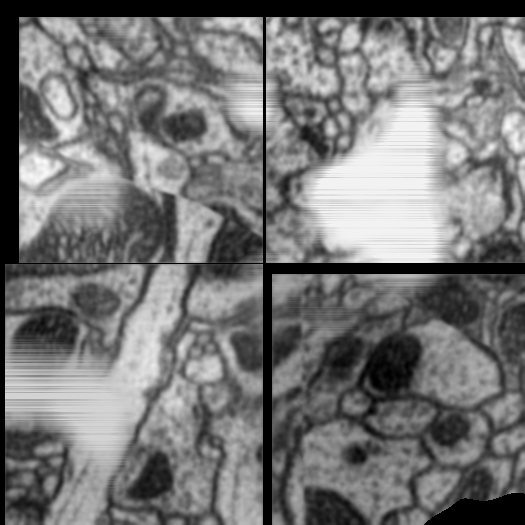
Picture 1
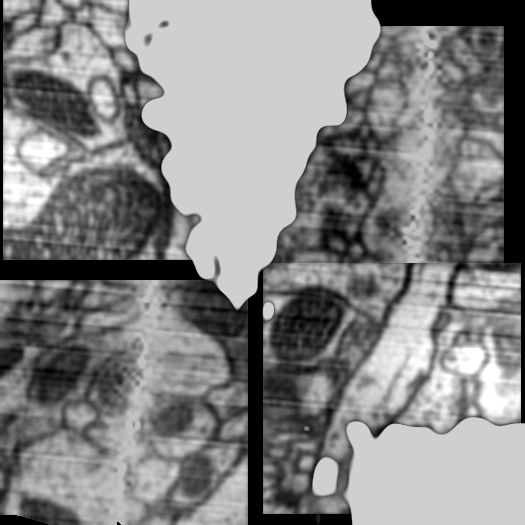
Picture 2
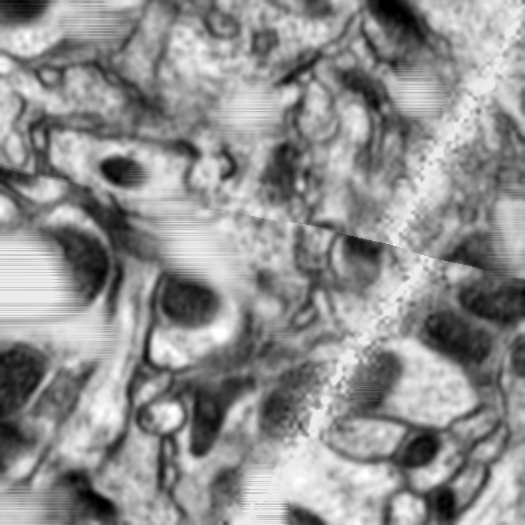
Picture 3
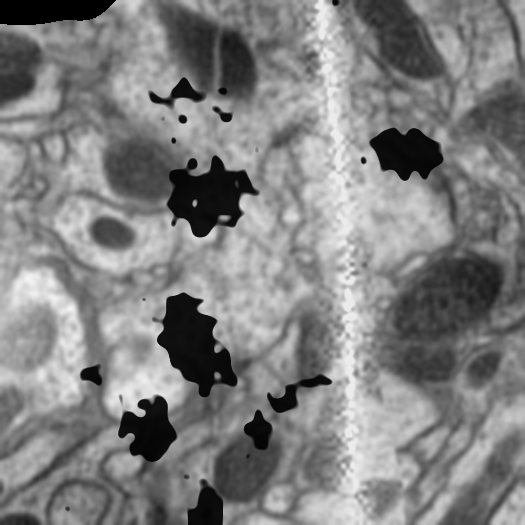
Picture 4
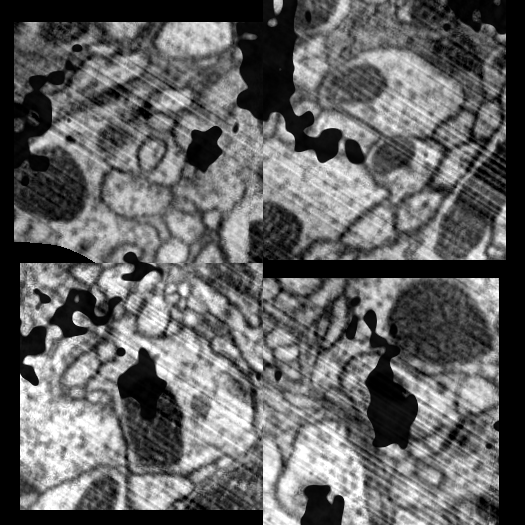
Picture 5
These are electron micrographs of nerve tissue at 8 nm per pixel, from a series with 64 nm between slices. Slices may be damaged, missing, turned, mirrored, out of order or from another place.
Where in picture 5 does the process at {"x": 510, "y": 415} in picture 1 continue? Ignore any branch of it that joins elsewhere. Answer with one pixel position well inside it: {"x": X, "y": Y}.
{"x": 453, "y": 133}

